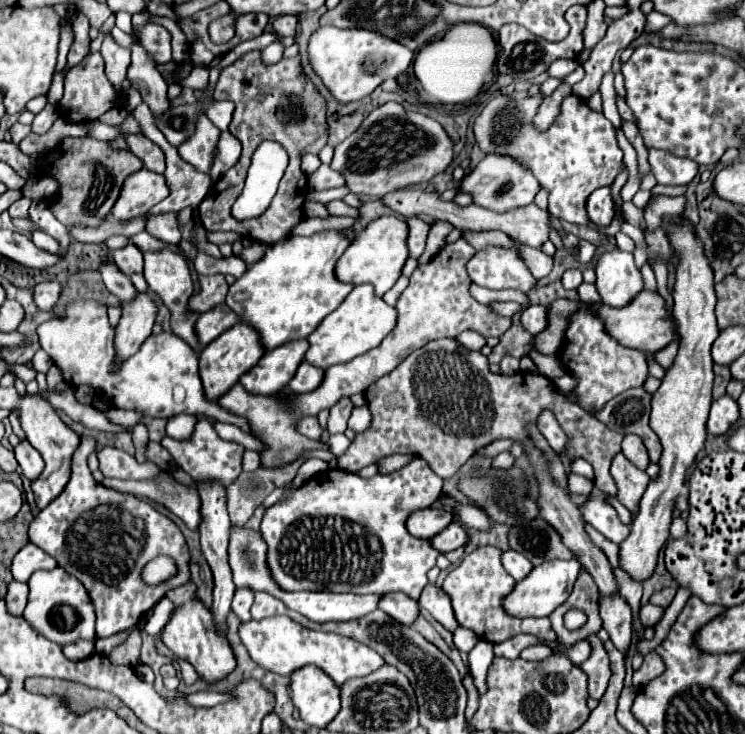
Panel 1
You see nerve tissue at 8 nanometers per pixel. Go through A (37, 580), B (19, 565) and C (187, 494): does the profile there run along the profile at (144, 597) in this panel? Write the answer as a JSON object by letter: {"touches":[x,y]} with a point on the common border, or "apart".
{"A":{"touches":[87,593]},"B":{"touches":[44,551]},"C":{"touches":[126,493]}}

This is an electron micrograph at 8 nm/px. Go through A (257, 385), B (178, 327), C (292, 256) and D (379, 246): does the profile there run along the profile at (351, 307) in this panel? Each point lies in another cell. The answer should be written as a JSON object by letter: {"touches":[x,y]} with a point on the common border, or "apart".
{"A":{"touches":[307,349]},"B":"apart","C":{"touches":[330,313]},"D":{"touches":[372,288]}}

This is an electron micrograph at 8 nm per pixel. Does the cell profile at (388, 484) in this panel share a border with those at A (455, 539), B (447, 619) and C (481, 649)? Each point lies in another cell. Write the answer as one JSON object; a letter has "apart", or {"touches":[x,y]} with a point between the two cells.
{"A":{"touches":[436,535]},"B":{"touches":[422,589]},"C":"apart"}

